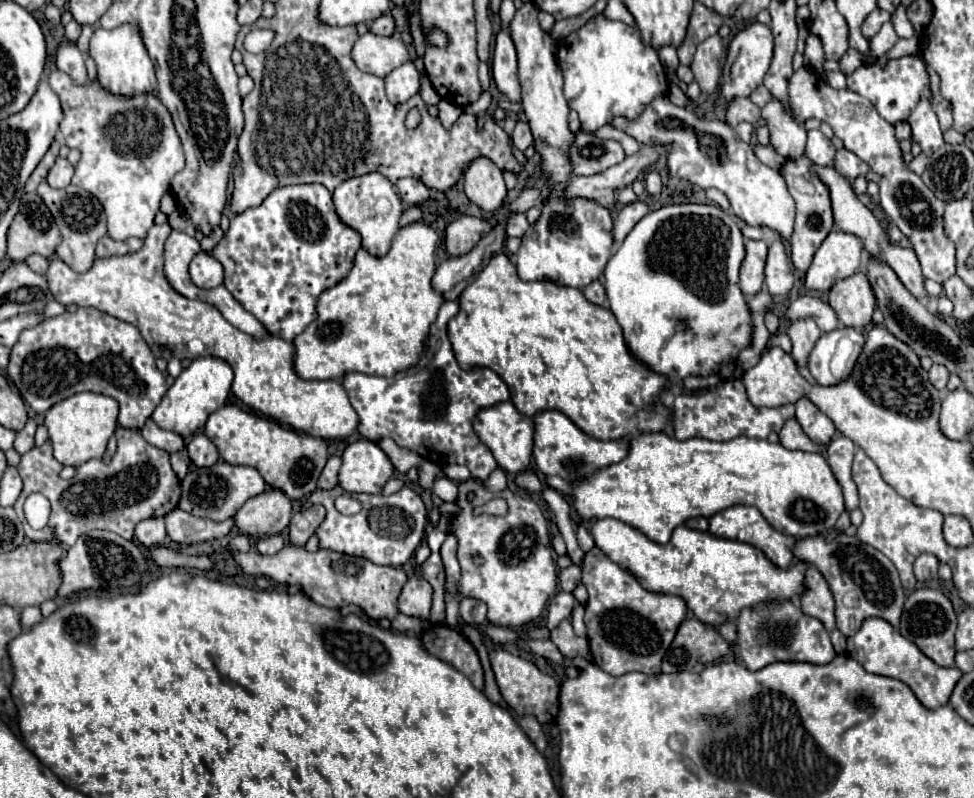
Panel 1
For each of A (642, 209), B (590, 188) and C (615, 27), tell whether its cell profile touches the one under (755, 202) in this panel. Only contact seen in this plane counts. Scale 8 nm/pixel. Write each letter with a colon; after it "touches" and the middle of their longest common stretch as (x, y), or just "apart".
A: apart
B: touches (658, 144)
C: touches (641, 114)

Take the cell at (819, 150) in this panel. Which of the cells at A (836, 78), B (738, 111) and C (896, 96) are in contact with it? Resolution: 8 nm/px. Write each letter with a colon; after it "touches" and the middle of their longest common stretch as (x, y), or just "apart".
A: apart
B: apart
C: apart

